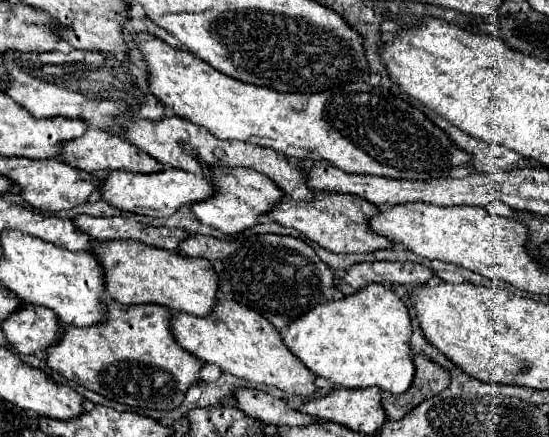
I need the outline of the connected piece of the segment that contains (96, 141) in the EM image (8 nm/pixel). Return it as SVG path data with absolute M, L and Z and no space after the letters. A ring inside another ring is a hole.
M89 129L83 137L61 143L59 159L67 161L67 165L73 165L73 167L83 169L87 173L97 173L97 171L105 173L105 171L115 171L115 169L137 171L137 173L153 173L153 171L159 171L163 167L159 161L155 161L147 153L133 147L129 141L125 141L119 135L113 135L109 131L101 131L101 129Z

